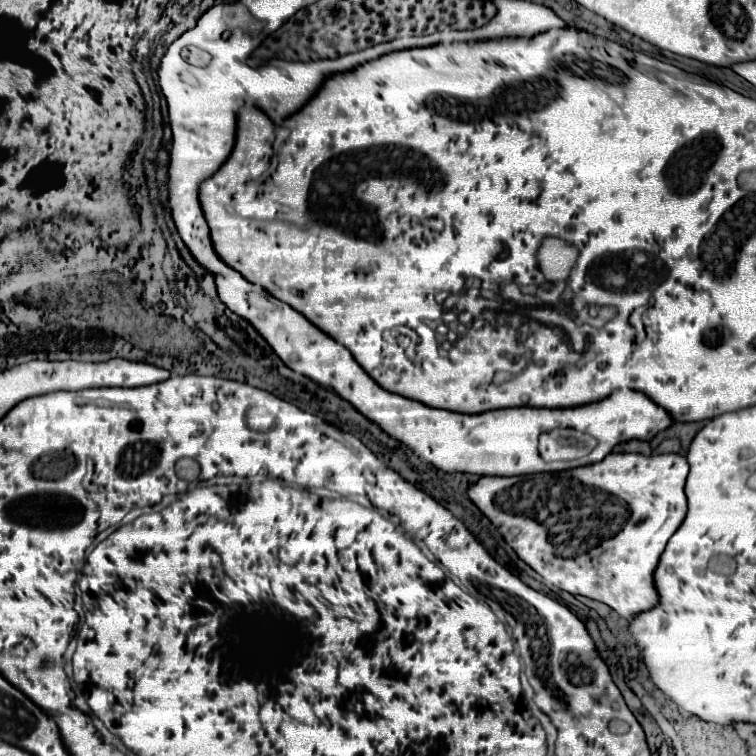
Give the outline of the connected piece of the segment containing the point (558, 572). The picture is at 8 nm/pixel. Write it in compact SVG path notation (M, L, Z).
M610 453L600 463L562 473L482 477L476 485L470 485L468 495L502 533L518 557L542 575L544 581L552 583L560 591L602 601L620 617L632 619L658 603L654 569L658 567L668 539L678 531L686 517L686 475L688 461L678 453L650 457L640 453Z

